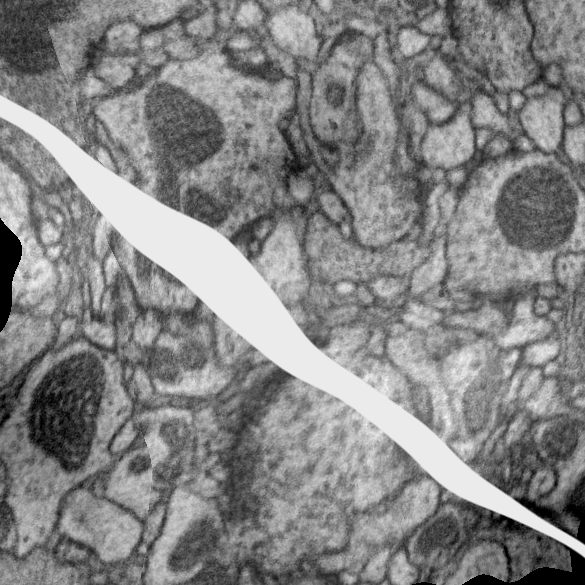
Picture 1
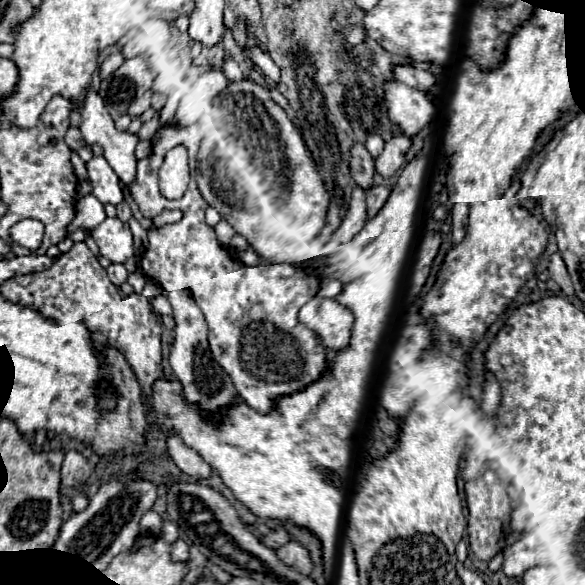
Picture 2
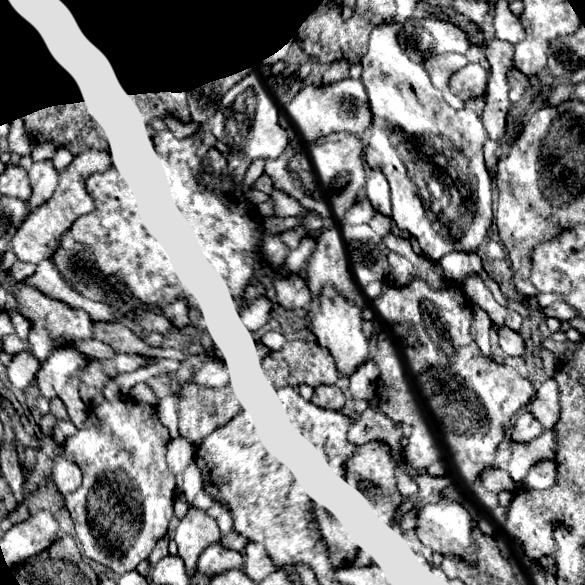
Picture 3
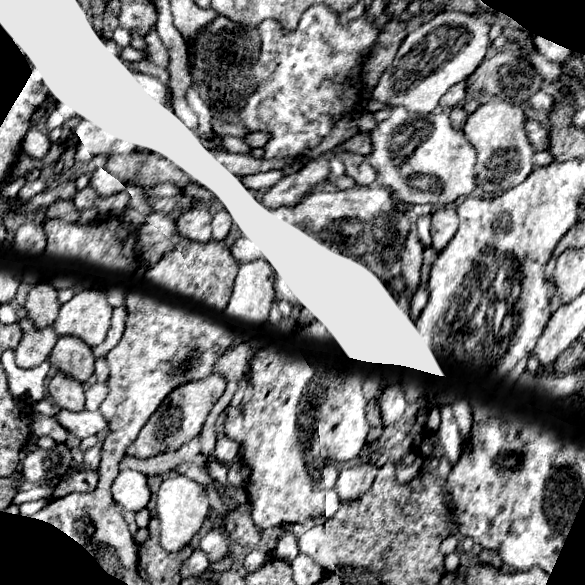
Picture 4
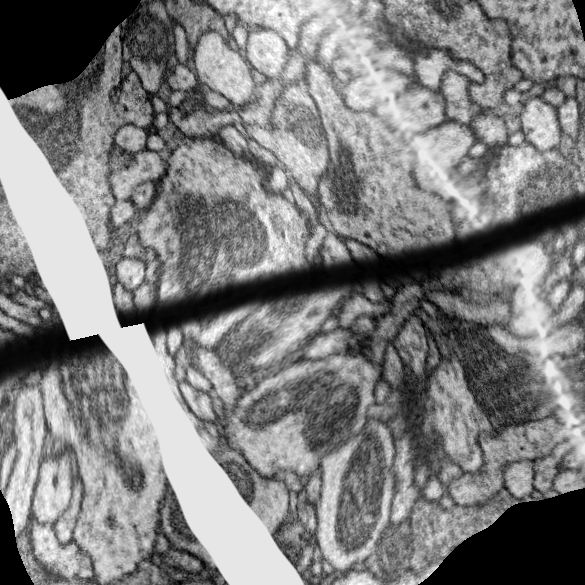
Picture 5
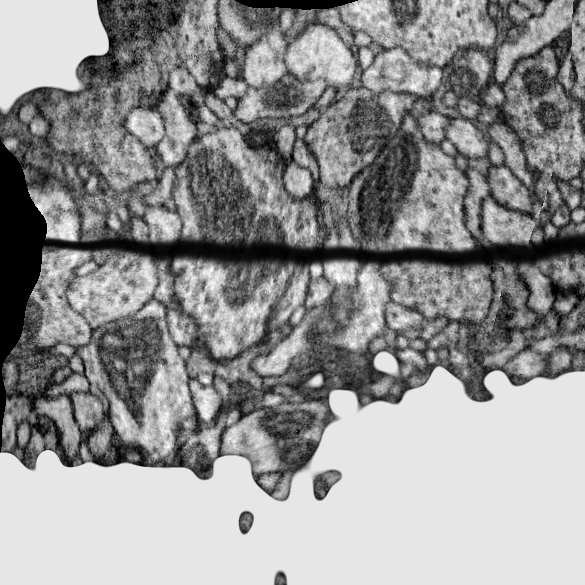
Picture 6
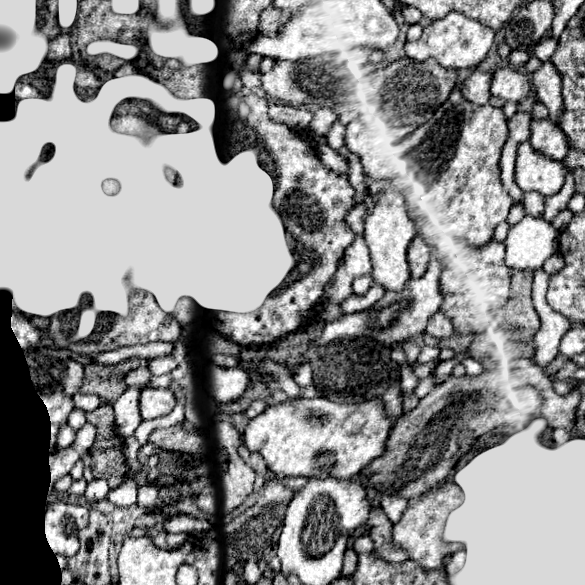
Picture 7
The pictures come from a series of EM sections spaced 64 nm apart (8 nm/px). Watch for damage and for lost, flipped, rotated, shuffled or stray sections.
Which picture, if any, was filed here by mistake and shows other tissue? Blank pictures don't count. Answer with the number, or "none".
2

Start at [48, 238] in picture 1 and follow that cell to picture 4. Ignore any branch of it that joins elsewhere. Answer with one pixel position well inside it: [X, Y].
[448, 434]

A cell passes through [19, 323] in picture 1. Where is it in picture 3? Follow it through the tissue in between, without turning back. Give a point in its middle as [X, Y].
[543, 184]

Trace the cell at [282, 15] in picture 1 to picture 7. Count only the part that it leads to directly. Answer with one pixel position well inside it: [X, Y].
[354, 17]

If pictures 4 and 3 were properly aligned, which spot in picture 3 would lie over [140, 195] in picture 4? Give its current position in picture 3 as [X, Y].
[148, 386]

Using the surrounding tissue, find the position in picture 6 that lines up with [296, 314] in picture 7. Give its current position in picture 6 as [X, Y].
[266, 320]

